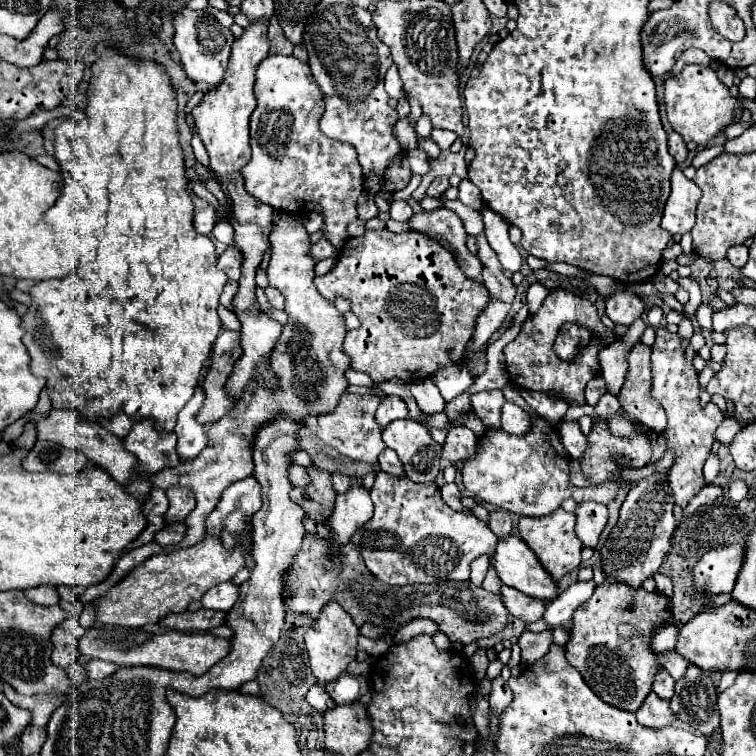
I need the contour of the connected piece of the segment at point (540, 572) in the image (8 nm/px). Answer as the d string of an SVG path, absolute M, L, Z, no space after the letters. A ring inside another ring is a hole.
M501 538L491 556L503 584L539 600L555 600L561 592L557 582L543 570L533 550L519 538Z

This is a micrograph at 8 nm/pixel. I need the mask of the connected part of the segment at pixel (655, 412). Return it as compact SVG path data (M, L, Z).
M637 344L627 362L627 380L619 392L621 408L639 420L643 426L649 426L655 432L661 432L667 426L665 410L651 396L651 364L649 364L651 348L645 344Z

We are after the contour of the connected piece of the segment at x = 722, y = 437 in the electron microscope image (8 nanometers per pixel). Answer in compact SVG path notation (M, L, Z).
M727 416L727 418L723 420L723 424L717 428L717 432L715 432L715 440L723 442L723 444L729 444L729 440L735 438L735 434L737 434L741 428L743 428L743 424L737 422L737 418Z

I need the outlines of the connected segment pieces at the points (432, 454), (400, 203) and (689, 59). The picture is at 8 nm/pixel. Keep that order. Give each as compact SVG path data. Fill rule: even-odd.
M405 418L405 420L395 420L391 422L385 430L383 430L383 442L387 444L387 448L395 450L397 456L401 458L407 478L413 482L431 482L435 480L435 476L439 474L439 460L441 460L441 444L437 444L431 436L431 432L415 422L413 418Z
M397 200L397 202L391 204L391 212L389 214L391 214L393 220L409 220L413 216L413 210L405 200Z
M689 48L689 50L685 50L685 52L677 58L677 62L675 62L673 70L671 70L671 76L675 76L677 72L681 72L681 68L687 66L687 64L699 64L699 66L703 64L703 66L709 66L709 64L711 64L711 58L709 58L703 50Z

